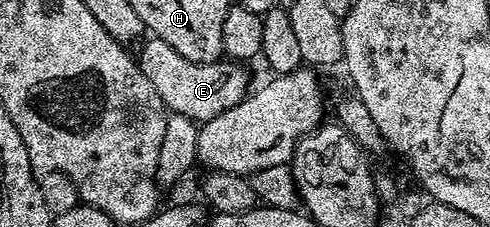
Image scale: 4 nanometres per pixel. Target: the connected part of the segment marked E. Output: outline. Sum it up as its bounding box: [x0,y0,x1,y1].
[138,36,250,124]

